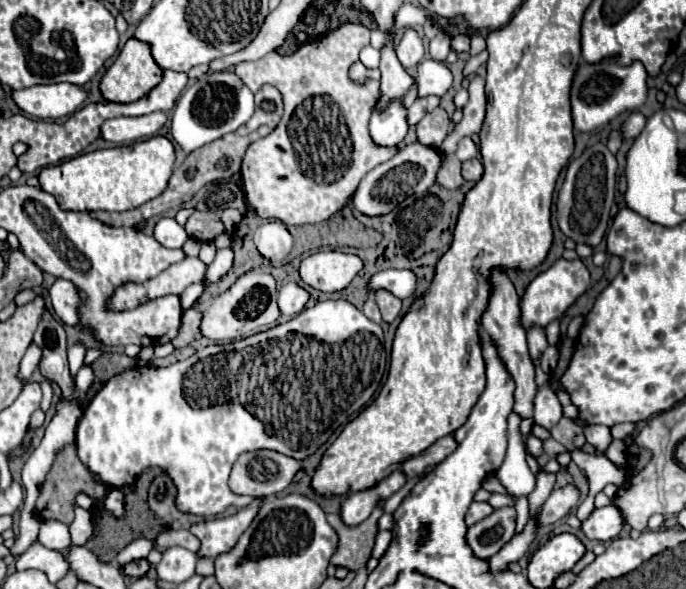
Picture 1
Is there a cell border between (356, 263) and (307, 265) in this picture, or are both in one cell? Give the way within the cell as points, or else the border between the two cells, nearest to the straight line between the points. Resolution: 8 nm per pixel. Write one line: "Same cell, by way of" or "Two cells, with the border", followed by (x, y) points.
Same cell, by way of (332, 260)

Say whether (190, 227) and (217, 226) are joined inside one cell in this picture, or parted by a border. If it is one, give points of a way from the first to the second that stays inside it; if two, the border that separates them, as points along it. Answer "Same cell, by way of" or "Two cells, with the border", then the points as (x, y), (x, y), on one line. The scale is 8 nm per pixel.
Same cell, by way of (203, 226)

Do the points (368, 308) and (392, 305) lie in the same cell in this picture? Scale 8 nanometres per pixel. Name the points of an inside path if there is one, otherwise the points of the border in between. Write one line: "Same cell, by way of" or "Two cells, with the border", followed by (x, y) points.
Two cells, with the border (371, 297), (379, 306), (381, 315), (383, 315), (383, 322)

